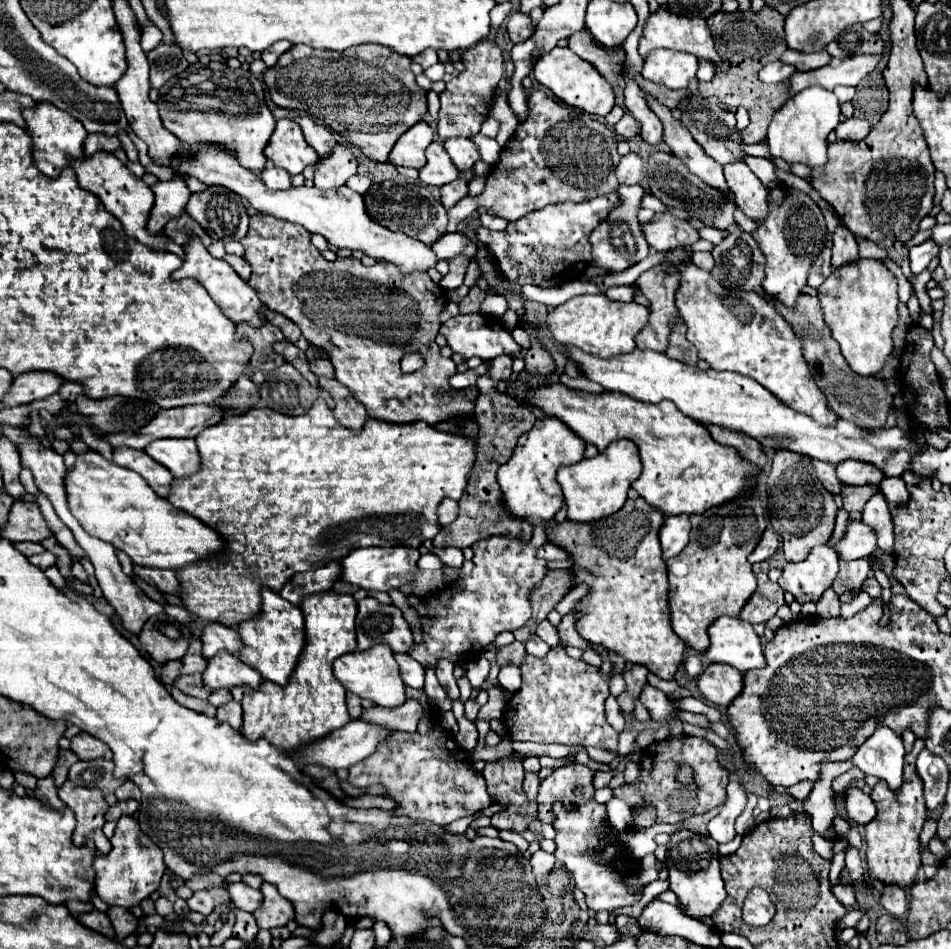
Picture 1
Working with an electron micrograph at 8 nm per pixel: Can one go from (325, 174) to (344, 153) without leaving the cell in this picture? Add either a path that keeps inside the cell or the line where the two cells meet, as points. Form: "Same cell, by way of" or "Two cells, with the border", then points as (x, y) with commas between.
Same cell, by way of (331, 162)

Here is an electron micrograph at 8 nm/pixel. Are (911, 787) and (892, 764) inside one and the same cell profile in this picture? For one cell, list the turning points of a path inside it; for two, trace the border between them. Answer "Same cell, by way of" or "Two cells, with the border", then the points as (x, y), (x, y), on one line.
Two cells, with the border (880, 780), (885, 780), (892, 790), (899, 790), (900, 786), (902, 785), (902, 782), (904, 781), (904, 769), (906, 765), (907, 753)

